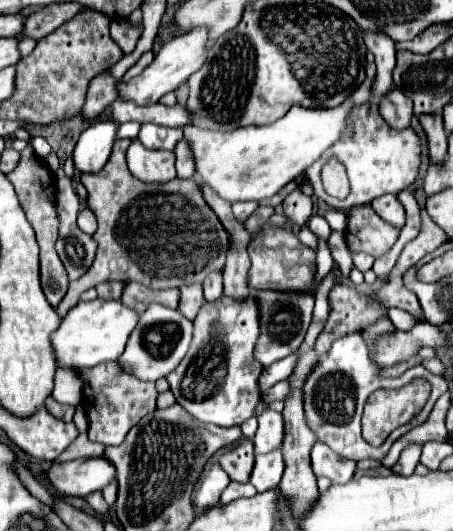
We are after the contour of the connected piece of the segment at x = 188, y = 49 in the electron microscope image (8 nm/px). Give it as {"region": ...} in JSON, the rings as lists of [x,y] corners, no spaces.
{"region":[[[193,29],[189,33],[173,37],[159,49],[153,63],[147,65],[137,77],[131,77],[129,81],[119,81],[117,97],[123,101],[133,101],[137,105],[153,105],[165,93],[175,91],[197,69],[201,69],[201,61],[205,61],[205,53],[207,53],[207,29]]]}

